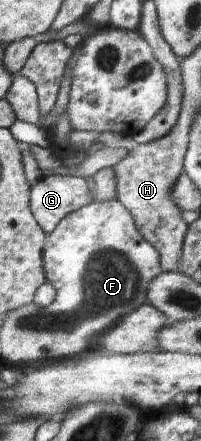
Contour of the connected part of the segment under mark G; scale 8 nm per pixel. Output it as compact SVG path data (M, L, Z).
M64 173L39 179L31 186L30 203L44 233L54 232L68 215L92 203L91 180Z

